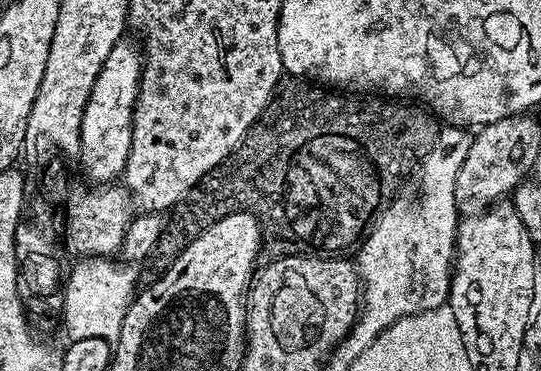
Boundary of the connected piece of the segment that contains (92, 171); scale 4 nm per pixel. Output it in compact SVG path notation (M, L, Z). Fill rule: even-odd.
M128 40L117 42L115 48L111 48L111 56L103 60L103 72L99 72L95 88L91 88L91 100L87 100L81 125L79 163L90 178L90 183L109 184L122 177L127 156L131 152L133 109L141 87L142 65L142 51L136 50Z

